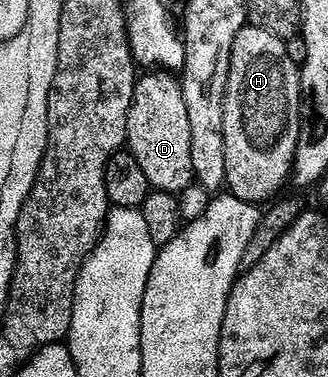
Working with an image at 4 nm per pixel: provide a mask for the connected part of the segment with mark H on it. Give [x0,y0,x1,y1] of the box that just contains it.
[223,27,302,203]

